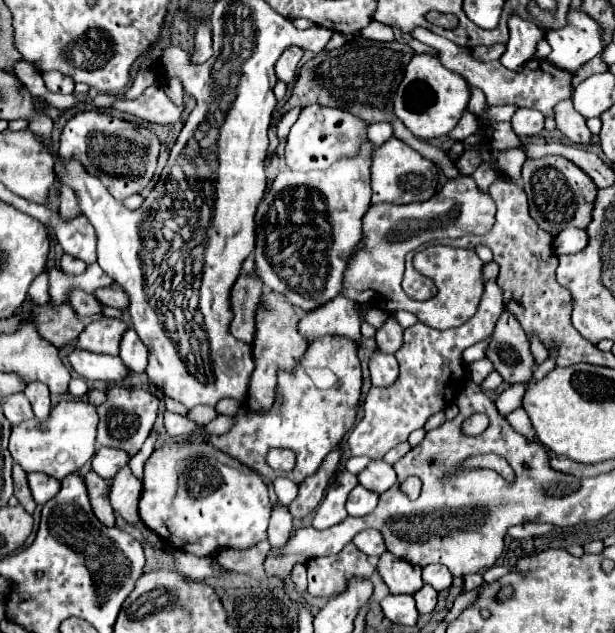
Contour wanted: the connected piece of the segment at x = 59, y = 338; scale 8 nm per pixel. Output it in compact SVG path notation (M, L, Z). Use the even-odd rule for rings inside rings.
M34 305L34 319L40 335L58 349L70 345L84 331L84 321L70 305L64 307L38 307Z

